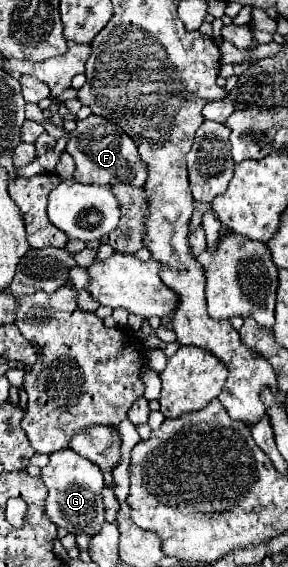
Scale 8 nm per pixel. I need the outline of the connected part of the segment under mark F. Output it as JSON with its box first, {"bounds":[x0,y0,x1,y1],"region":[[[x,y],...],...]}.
{"bounds":[66,116,146,186],"region":[[[88,116],[86,120],[76,122],[76,130],[66,146],[66,152],[76,162],[74,178],[82,184],[114,184],[114,182],[126,182],[130,186],[144,186],[146,180],[146,166],[142,166],[140,154],[136,150],[134,140],[122,128],[114,126],[102,116]]]}

